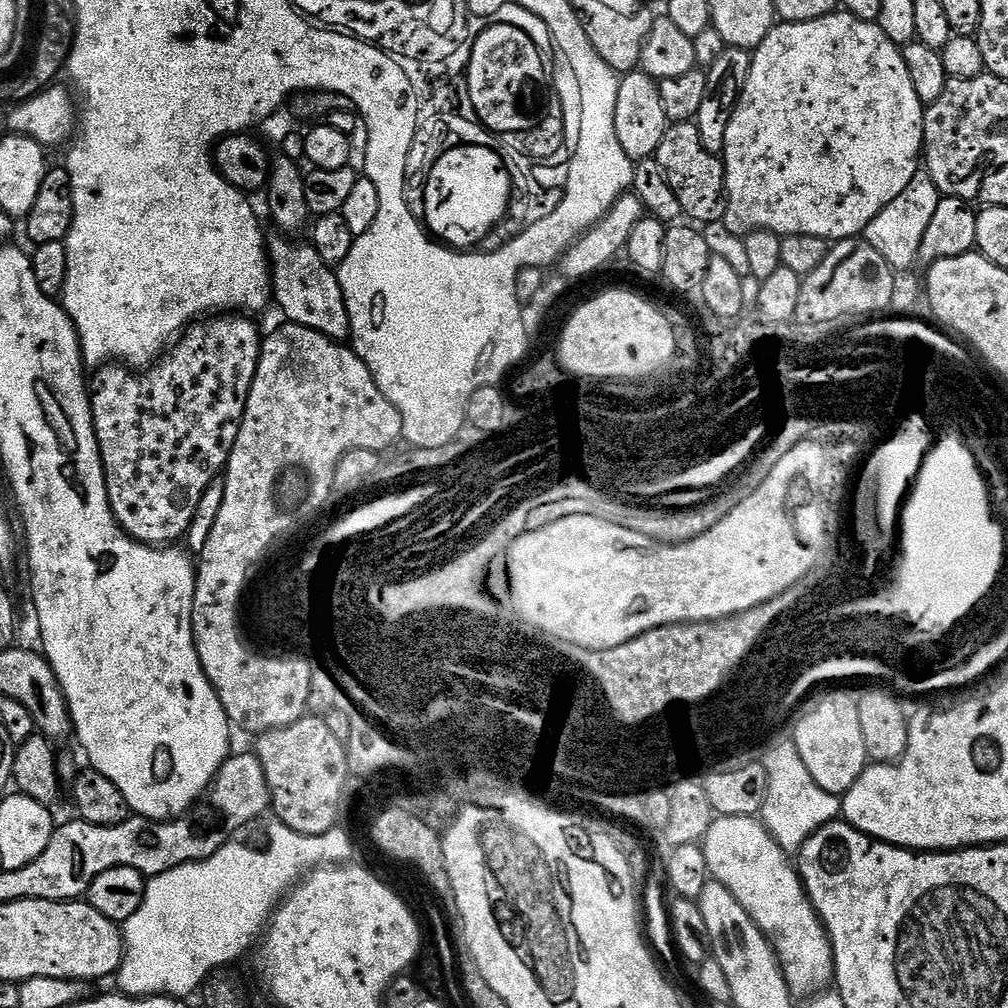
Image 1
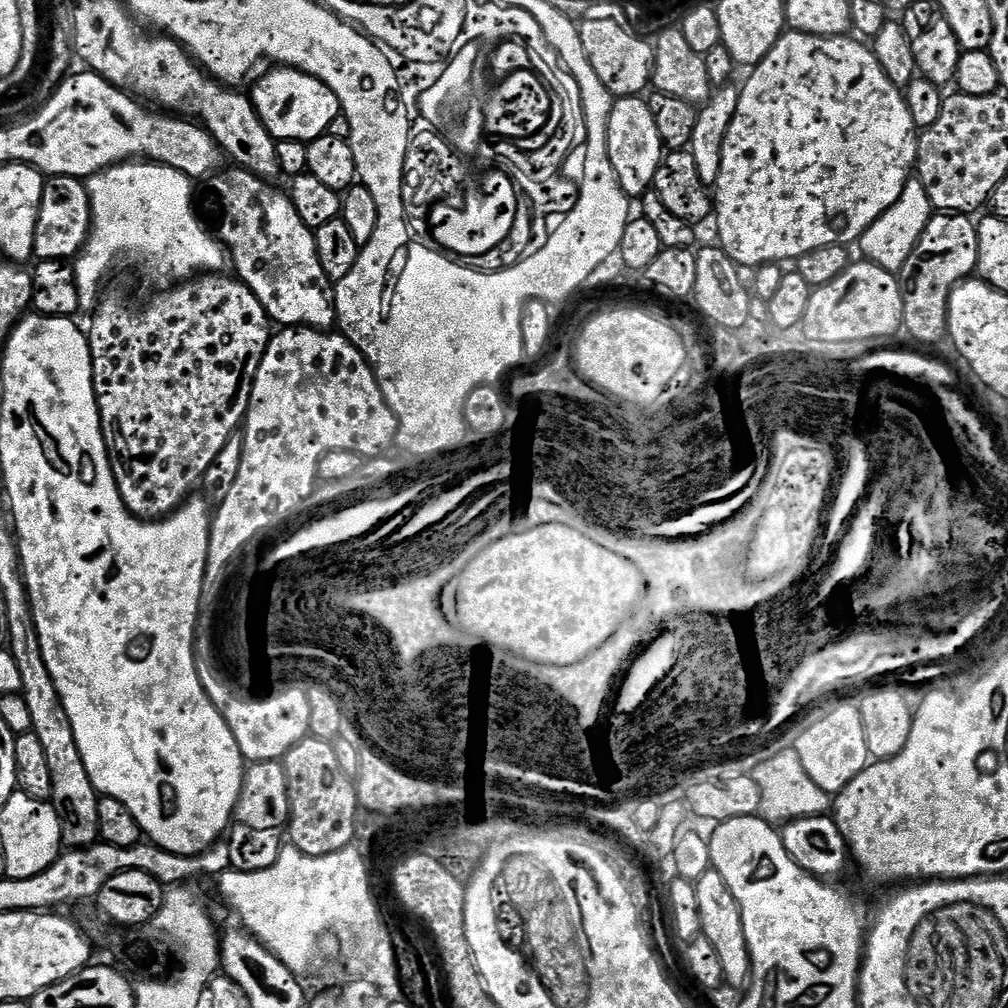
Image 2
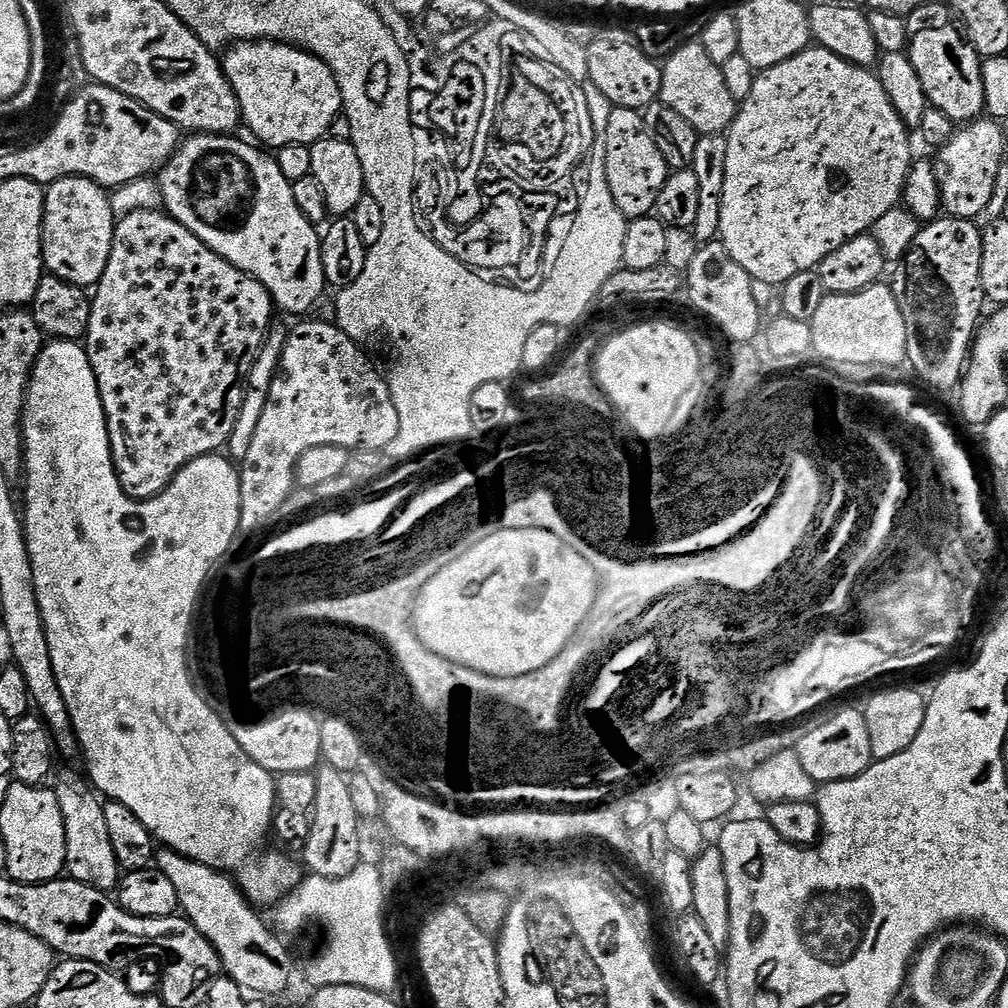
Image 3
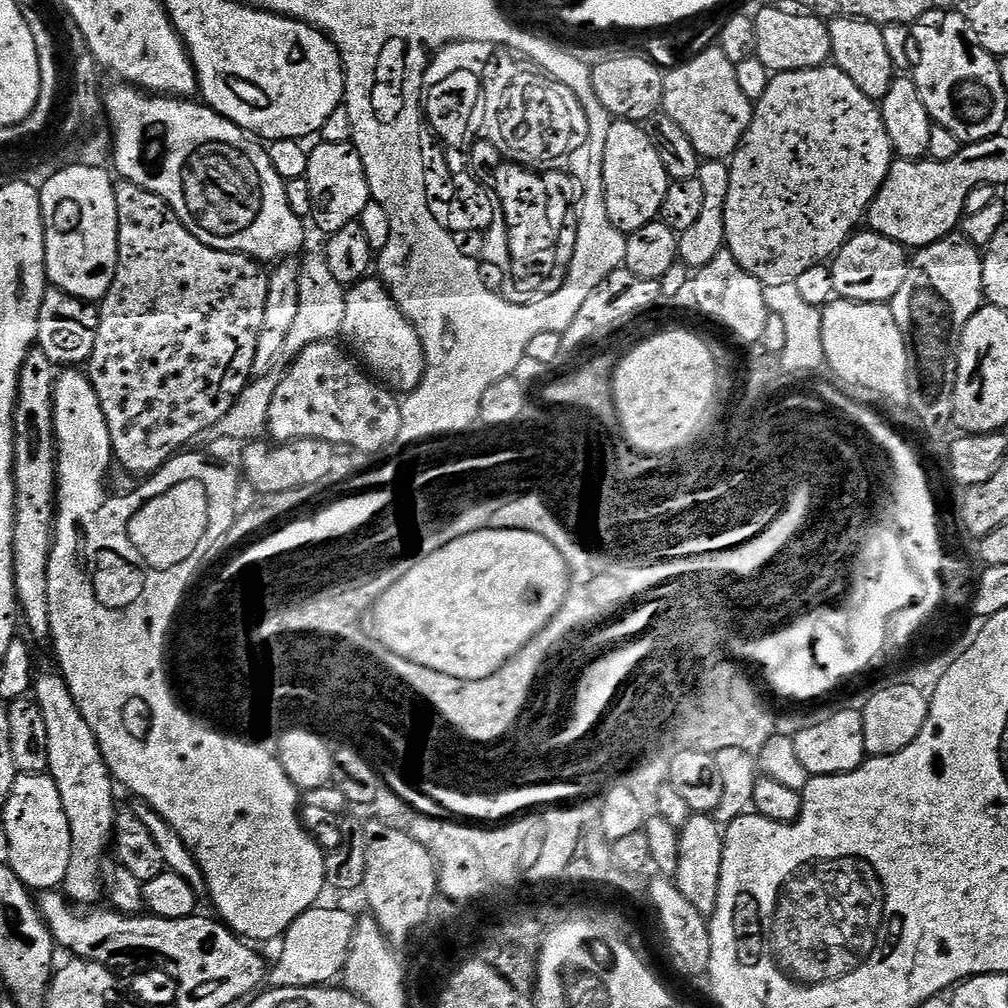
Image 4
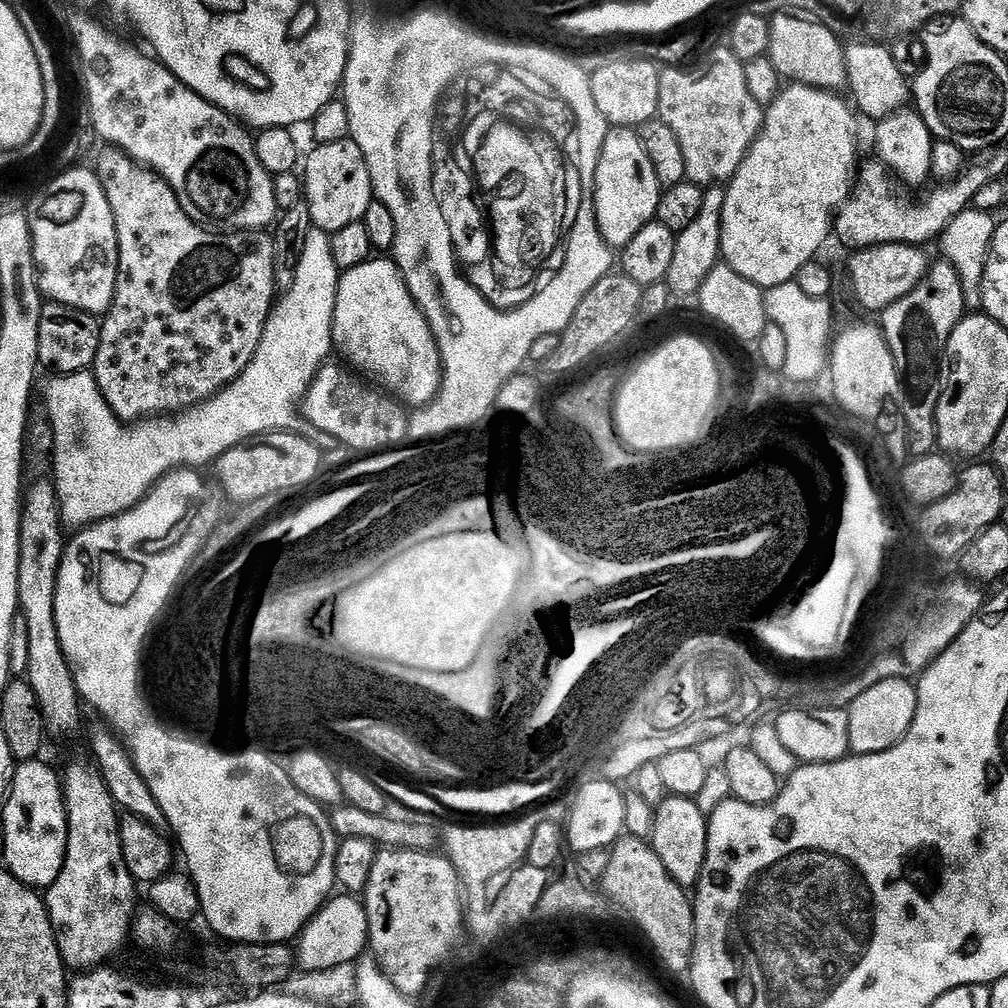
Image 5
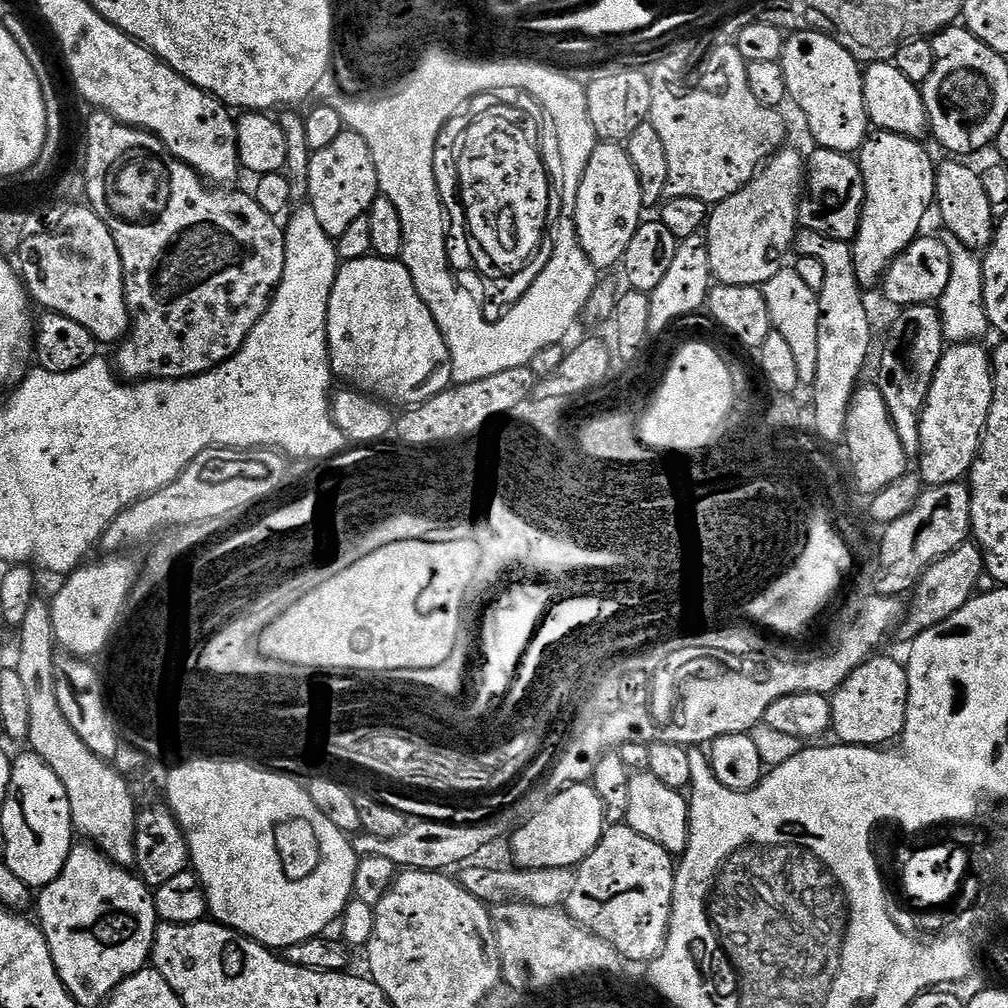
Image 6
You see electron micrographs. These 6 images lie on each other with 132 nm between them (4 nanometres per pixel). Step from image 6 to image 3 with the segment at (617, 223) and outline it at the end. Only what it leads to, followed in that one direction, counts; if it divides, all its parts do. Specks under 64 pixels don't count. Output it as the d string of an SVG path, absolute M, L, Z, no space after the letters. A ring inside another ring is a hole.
M613 108L610 122L606 122L606 182L614 203L628 220L637 220L655 213L658 194L666 186L670 171L666 158L662 158L650 130L646 130L643 115L635 108Z

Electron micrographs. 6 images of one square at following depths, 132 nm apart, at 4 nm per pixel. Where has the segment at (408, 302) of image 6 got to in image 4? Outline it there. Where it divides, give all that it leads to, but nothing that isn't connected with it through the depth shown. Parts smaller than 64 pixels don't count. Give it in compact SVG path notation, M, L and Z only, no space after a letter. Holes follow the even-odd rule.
M365 278L359 284L351 285L347 289L344 301L346 302L346 312L342 336L343 339L346 338L352 343L351 351L353 353L356 351L355 355L365 365L368 363L367 367L381 381L389 380L389 382L384 382L391 385L397 393L415 392L424 376L424 347L420 341L420 335L416 332L415 324L396 305L391 292L379 279Z

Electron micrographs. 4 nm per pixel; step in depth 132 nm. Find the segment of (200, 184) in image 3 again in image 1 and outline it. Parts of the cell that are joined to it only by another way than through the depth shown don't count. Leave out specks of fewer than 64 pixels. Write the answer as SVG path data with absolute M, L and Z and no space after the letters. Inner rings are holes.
M268 240L268 259L272 266L272 295L275 307L284 311L285 321L301 324L326 338L344 342L351 337L348 311L339 275L318 258L311 243L291 244L288 240Z

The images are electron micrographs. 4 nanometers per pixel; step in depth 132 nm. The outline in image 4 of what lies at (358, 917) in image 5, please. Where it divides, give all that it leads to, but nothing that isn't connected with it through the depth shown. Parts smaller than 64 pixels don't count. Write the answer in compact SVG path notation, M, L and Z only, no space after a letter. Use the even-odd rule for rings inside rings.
M320 907L308 908L285 932L280 956L268 974L268 982L272 988L324 986L343 971L355 934L356 918L346 910Z

